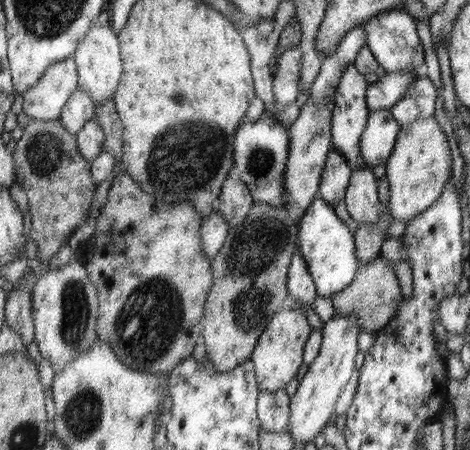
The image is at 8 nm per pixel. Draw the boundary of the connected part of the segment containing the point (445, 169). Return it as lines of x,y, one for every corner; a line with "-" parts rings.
433,116
403,126
386,163
385,179
390,183
390,212
394,220
411,220
428,211
451,180
449,140

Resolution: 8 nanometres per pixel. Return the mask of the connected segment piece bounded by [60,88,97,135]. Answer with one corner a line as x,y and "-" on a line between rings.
78,88
69,99
68,106
64,108
60,120
71,134
77,135
91,119
97,116
96,109
91,95

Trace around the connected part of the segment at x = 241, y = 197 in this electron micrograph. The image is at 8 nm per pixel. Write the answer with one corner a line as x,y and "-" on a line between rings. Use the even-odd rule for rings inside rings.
228,178
221,189
216,210
233,227
242,224
255,203
256,200
245,182

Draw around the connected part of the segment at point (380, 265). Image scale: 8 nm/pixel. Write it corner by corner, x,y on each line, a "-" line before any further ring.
378,256
367,264
360,264
351,286
345,288
343,292
338,292
335,298
331,298
337,309
336,314
356,314
356,323
363,331
380,331
386,327
393,315
396,315
398,306
405,301
401,294
399,278
388,262
391,261

